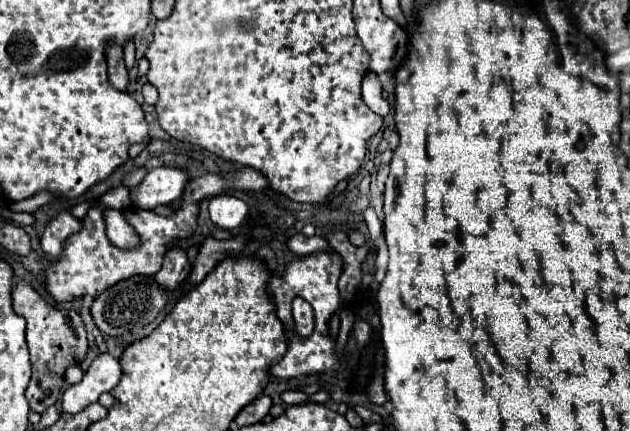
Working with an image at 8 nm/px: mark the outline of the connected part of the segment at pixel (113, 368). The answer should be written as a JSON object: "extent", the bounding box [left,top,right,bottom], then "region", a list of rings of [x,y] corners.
{"extent":[63,354,121,414],"region":[[[99,354],[79,384],[73,384],[63,394],[63,412],[77,414],[97,402],[103,392],[111,392],[121,380],[119,360],[111,354]]]}

